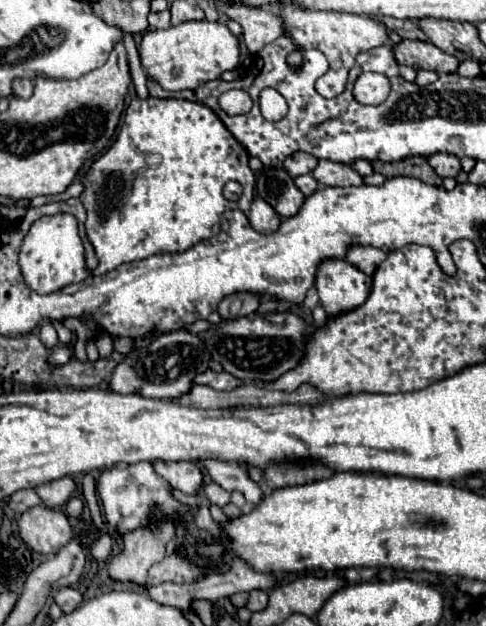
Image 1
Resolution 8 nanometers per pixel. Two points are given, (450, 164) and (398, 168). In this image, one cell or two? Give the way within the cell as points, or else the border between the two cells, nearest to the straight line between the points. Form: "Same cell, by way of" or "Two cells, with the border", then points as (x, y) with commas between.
Two cells, with the border (427, 158), (427, 161), (429, 162), (429, 165), (433, 167), (434, 172), (437, 172), (437, 175), (439, 177), (444, 178)

